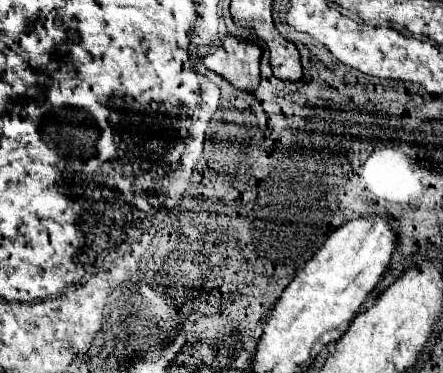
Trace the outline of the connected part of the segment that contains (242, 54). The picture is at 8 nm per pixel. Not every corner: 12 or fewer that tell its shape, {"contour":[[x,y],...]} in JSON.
{"contour":[[227,35],[201,63],[237,89],[259,85],[259,45]]}

